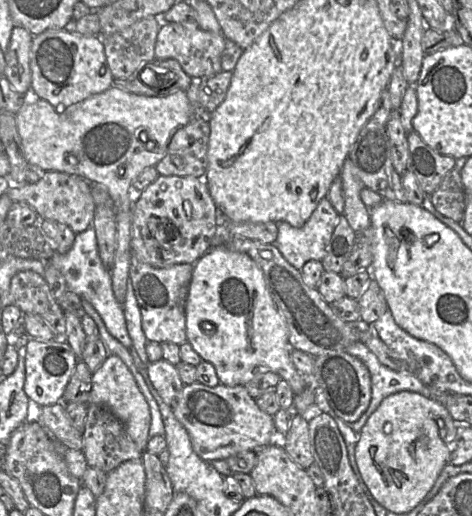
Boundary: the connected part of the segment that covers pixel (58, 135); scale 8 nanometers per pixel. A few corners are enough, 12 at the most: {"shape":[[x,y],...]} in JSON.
{"shape":[[115,86],[16,114],[24,156],[111,195],[111,271],[125,302],[133,183],[194,110],[185,91]]}

